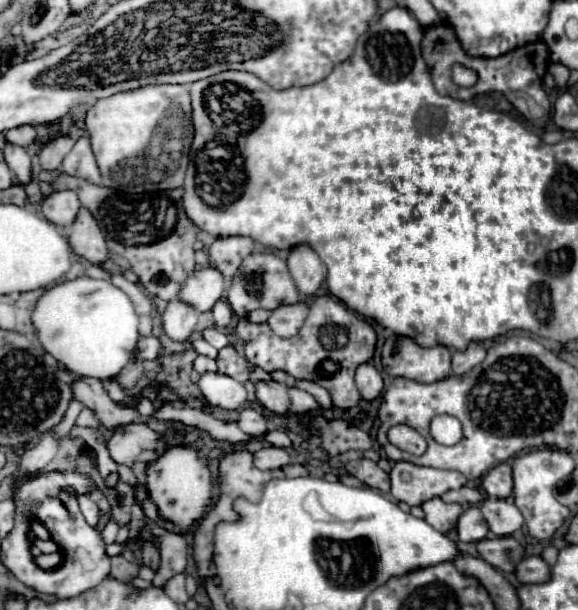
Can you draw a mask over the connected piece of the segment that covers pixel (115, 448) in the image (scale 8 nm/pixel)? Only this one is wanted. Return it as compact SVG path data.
M126 424L126 428L116 428L106 442L110 458L118 464L126 464L134 470L138 486L146 490L146 464L156 460L164 450L164 438L150 430L146 424Z

